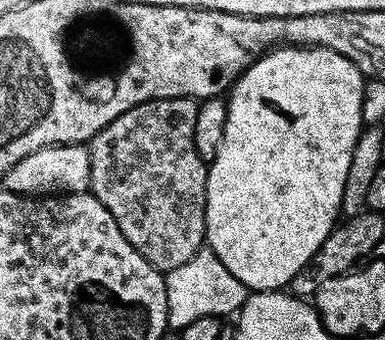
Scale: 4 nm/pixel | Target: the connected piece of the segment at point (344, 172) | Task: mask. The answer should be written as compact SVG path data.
M286 46L275 48L257 57L244 72L237 83L233 85L227 96L227 118L225 119L225 133L221 145L217 148L217 155L212 157L205 177L205 244L217 255L219 262L239 278L245 287L253 292L271 292L288 286L295 274L303 270L309 259L317 253L319 246L332 234L338 223L337 216L341 212L341 199L345 183L351 170L351 154L355 150L357 140L363 131L361 107L363 94L367 83L366 77L361 77L362 69L354 61L343 54L335 54L330 48L294 48Z

